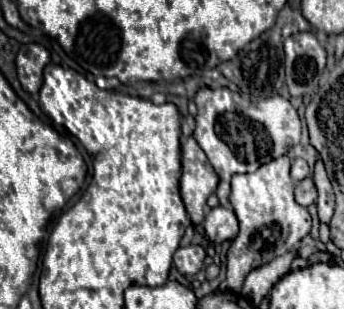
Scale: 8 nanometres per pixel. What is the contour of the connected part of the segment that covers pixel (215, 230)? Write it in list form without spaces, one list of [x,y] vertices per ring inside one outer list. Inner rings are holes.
[[[211,208],[203,220],[203,228],[205,234],[209,236],[209,240],[221,244],[223,240],[233,240],[239,232],[239,222],[237,216],[231,208]]]

